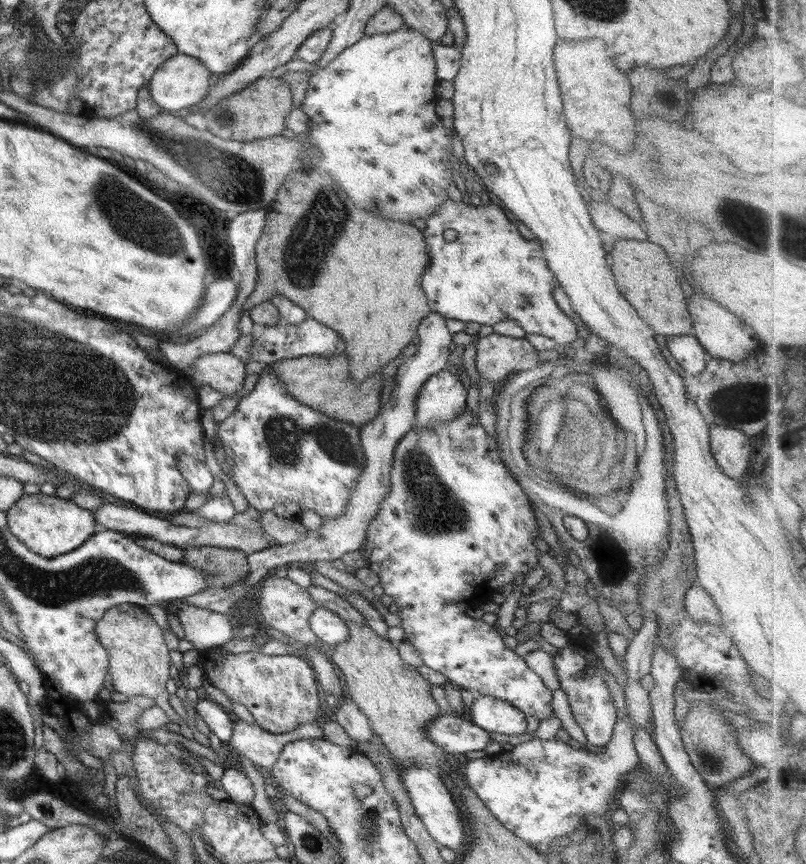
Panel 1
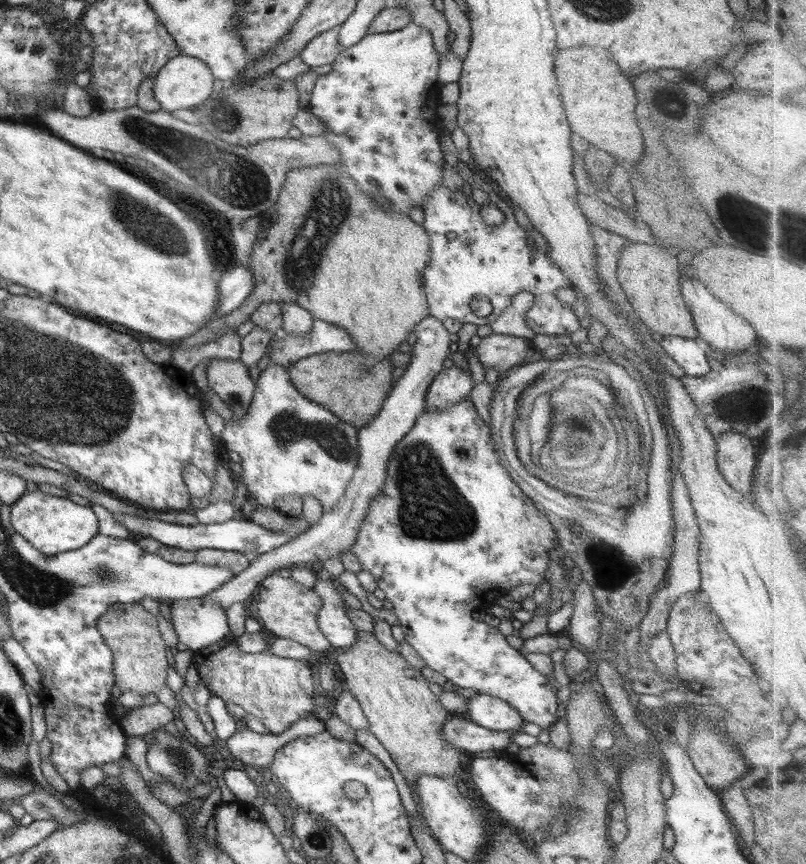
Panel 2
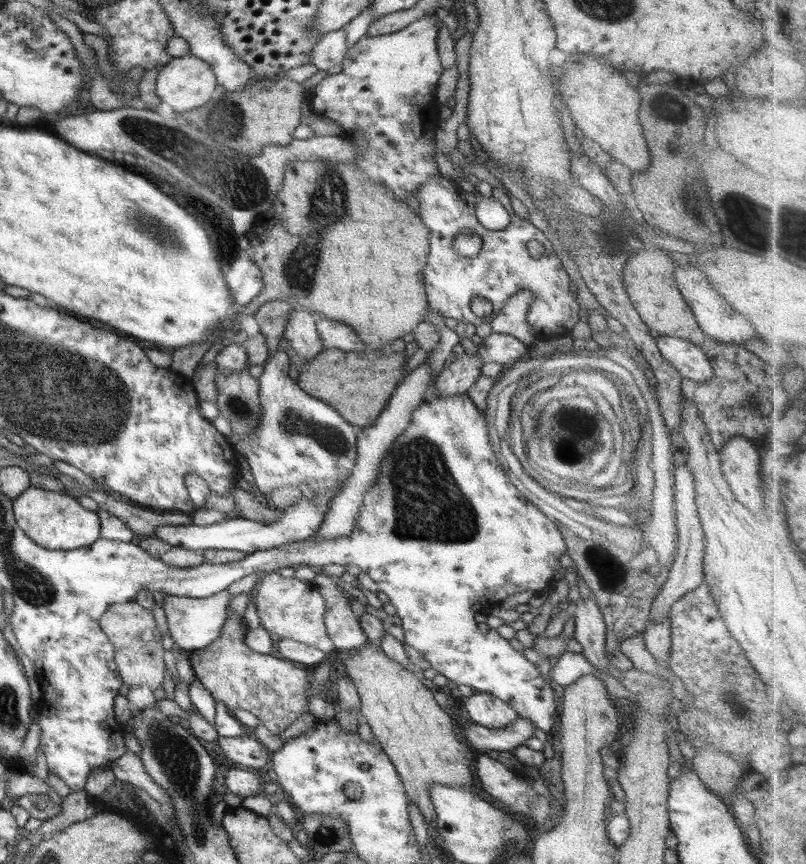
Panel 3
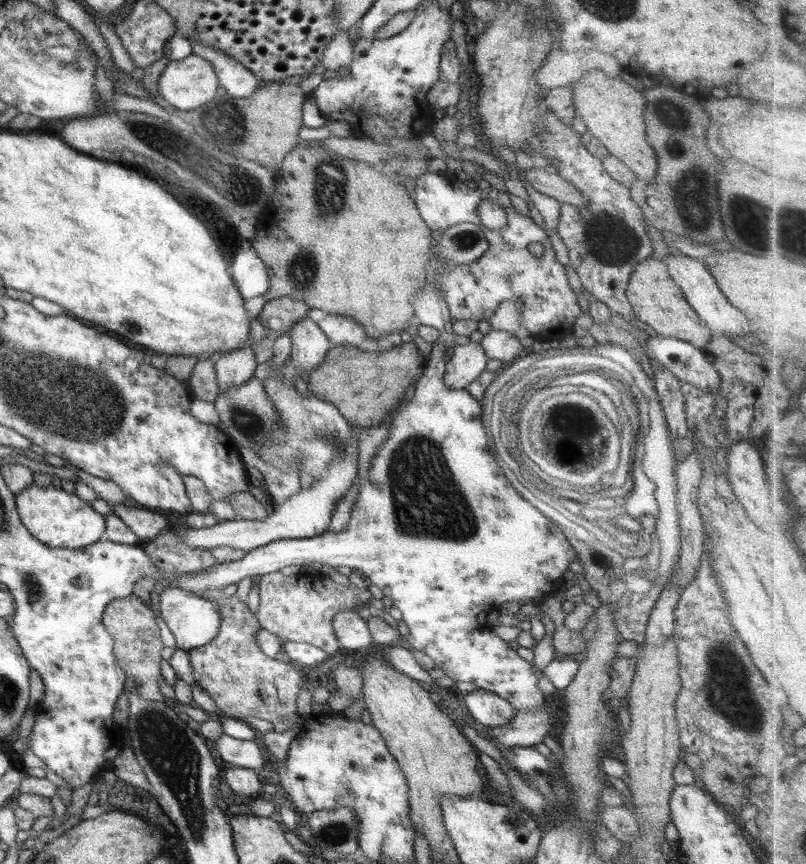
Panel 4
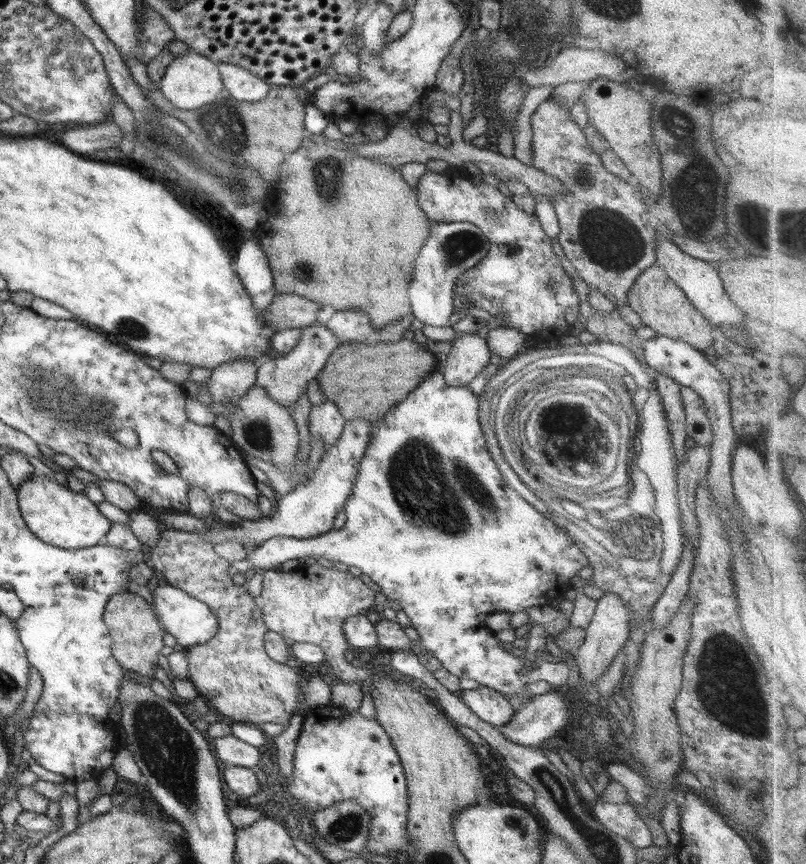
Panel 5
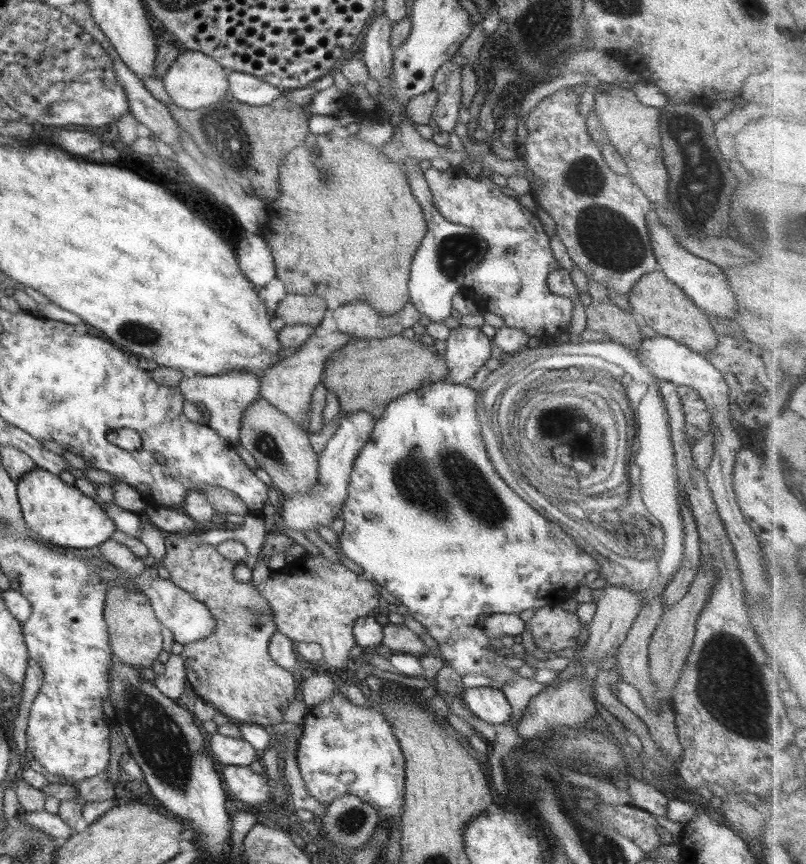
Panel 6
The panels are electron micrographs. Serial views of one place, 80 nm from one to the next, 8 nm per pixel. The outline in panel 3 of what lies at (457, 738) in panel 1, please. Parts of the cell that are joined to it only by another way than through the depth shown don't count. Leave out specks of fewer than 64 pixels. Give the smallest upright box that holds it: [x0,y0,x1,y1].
[456,718,536,752]

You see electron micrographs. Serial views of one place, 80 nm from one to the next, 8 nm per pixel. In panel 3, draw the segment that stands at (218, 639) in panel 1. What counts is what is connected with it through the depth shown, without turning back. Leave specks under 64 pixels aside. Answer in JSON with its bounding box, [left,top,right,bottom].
[163,589,230,652]

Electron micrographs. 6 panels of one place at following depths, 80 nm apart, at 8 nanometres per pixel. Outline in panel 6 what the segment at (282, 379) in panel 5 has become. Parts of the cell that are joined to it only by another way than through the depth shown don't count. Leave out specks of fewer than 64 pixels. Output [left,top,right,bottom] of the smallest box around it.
[259,324,352,428]

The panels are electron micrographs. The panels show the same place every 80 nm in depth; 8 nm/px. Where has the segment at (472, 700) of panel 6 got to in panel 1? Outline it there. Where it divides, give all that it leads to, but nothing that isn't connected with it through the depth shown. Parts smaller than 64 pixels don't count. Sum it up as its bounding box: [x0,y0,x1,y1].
[466,695,528,736]

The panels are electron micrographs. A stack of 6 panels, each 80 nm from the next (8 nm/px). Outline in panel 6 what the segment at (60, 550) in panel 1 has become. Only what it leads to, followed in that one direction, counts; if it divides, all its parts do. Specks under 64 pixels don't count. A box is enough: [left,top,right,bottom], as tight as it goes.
[17,467,117,550]

